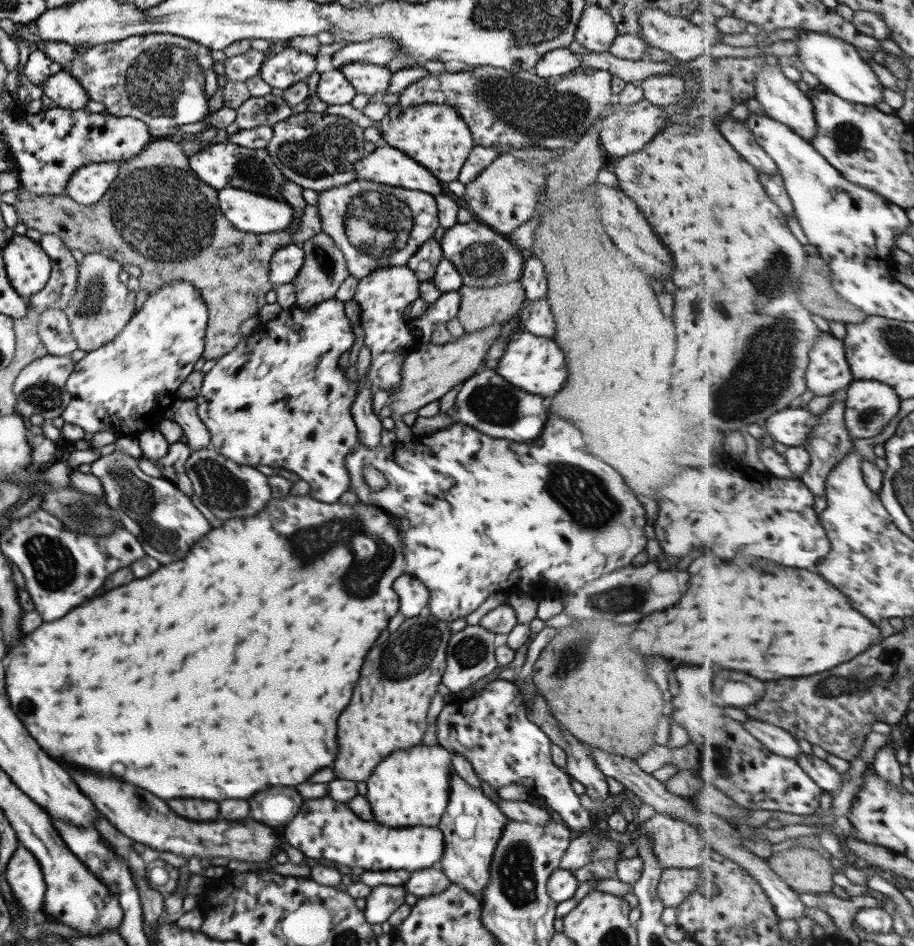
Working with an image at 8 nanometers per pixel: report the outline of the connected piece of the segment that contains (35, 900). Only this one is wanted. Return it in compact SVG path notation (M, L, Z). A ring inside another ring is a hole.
M19 844L2 874L13 900L21 904L25 912L37 918L46 890L37 859Z

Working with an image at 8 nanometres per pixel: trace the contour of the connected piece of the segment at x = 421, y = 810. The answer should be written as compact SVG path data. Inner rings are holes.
M433 745L397 750L381 760L367 778L365 798L372 822L389 828L436 827L447 805L450 752Z

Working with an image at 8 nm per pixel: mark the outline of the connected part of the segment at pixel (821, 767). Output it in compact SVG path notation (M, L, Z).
M801 754L797 758L799 765L806 770L807 775L823 790L833 793L833 790L843 786L842 775L826 760L821 760L812 754Z

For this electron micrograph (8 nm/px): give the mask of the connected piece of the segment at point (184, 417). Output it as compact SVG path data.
M177 398L170 408L173 412L172 420L181 428L182 435L186 438L185 444L191 452L211 447L209 431L199 420L193 399L180 400Z

